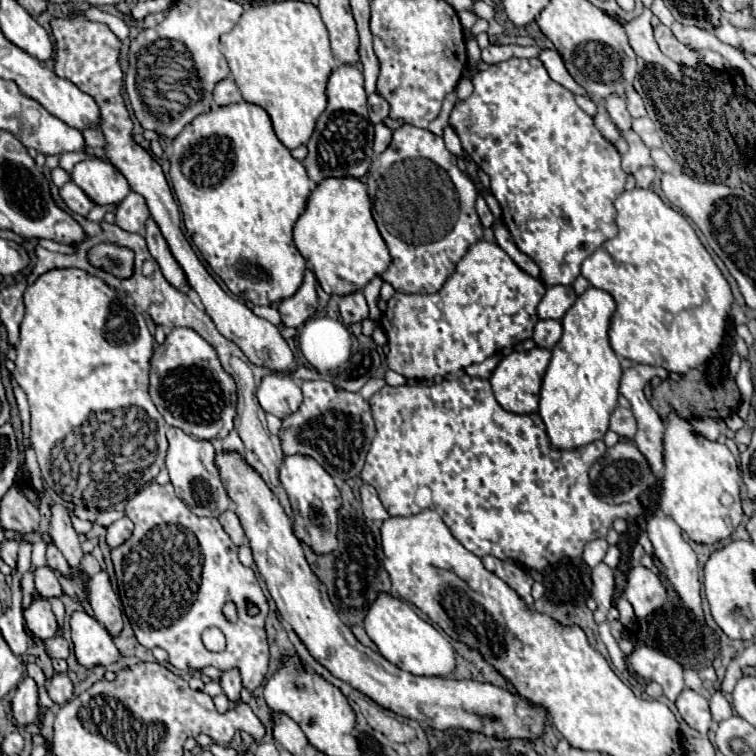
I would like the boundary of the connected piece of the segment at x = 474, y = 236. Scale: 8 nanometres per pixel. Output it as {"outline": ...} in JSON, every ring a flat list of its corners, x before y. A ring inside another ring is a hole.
{"outline":[[407,123,395,129,391,145,373,159,367,175,367,191,369,199,375,199,373,217,393,259,381,279,391,283,399,293,437,293,447,277,455,271,455,265,469,251,469,247,483,239,483,225,475,211,475,185,471,177,455,165,455,157,445,147,443,139,433,135,429,129,413,127]]}

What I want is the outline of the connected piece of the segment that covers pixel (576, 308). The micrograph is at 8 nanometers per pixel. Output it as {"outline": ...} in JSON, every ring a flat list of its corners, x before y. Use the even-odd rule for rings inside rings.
{"outline":[[589,287,563,315,563,335,553,347,553,357,543,377,539,413,547,435,557,449,577,449,601,439,609,429,609,417,617,405,621,365,609,345,609,325,615,299,597,287]]}

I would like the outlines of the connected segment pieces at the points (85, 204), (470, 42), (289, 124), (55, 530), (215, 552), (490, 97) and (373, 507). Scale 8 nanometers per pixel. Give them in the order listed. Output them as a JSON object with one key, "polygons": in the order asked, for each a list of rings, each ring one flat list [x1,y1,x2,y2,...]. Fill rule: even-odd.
{"polygons":[[[73,181,63,185,59,191,61,191,61,197,67,203,67,207,79,215,87,215,91,211,91,207,95,207,95,203,87,197,87,193]],[[469,38,466,42,467,53,471,57,469,67,477,67,477,63,481,61,481,49,479,48,476,39]],[[279,1,279,3,269,3,269,5,251,7,251,9,247,9,247,11,241,15,239,23,237,23,229,33,225,33,225,35,221,37,221,51,223,51,223,55,225,55,225,59,227,59,227,63,229,63,229,69,231,69,231,73,233,73,233,79,235,79,235,83,237,83,243,99,245,99,247,103,255,103,255,105,259,105,261,109,267,111,267,115,271,117,273,129,275,129,275,133,277,133,277,137,279,137,279,141,281,141,287,149,295,149,295,147,299,147,299,145,305,145,305,143,309,141,313,129,315,129,315,123,317,123,319,115,321,115,321,113,325,111,325,107,327,107,327,79,329,79,329,75,339,67,339,63,335,61,335,57,333,57,333,53,331,53,329,33,327,33,327,27,325,27,323,19,321,19,319,9,317,9,315,5,303,3,303,1]],[[51,505,51,529,49,529,49,535,51,535,53,543,55,543,55,547,63,553,63,557,71,565,71,569,77,571,85,553,81,549,81,543,77,539,75,529,71,527,69,513,61,505]],[[155,481,143,485,143,489,127,501,125,513,135,523,135,531,131,539,111,549,111,559,119,597,137,641,147,649,163,647,169,653,169,663,177,669,199,671,207,665,221,671,239,669,245,689,253,691,259,687,269,663,269,647,263,629,269,605,253,569,241,565,237,545,229,539,219,521,215,517,197,517,175,495,171,483,159,485],[225,601,237,605,237,623,225,619,221,611],[247,603,259,607,257,617,249,617],[207,627,219,627,225,633,225,651,213,653,205,649,201,633]],[[509,59,509,61,503,61,503,63,495,63,491,65,489,69,477,73,473,77,473,93,469,99,465,99,463,103,457,103,451,111,451,117,449,117,449,125,455,129,455,133,459,135,461,139,461,145,463,149,477,161,477,165,489,175,491,179,491,189,493,189,493,195,495,199,499,201,501,209,503,209,503,223,507,225,507,229,511,231,511,237,513,241,517,243,517,247,527,253,531,259,535,259,535,263,539,265,541,269,541,281,551,287,555,283,567,283,571,285,575,281,575,277,579,275,579,269,581,269,581,263,591,255,595,253,595,249,599,249,605,241,613,239,617,235,617,227,615,227,615,207,613,207,613,201,623,193,625,189,625,179,627,175,623,173,621,169,621,157,617,153,617,149,599,133,599,129,593,125,593,119,575,103,575,97,571,91,567,91,563,85,555,83,545,65,539,61,539,59]],[[371,485,361,487,361,503,363,503,363,513,367,515,367,519,381,523,389,517,389,513,385,511,385,507,381,505,381,501,377,497,377,491]]]}

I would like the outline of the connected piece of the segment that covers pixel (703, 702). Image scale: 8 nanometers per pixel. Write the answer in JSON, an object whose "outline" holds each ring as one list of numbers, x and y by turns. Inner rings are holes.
{"outline":[[683,689,681,695,675,701,679,715,685,719,685,723,693,729,697,729,701,735,707,735,711,729,711,713,709,713,709,703,705,697,695,693,693,689]]}

